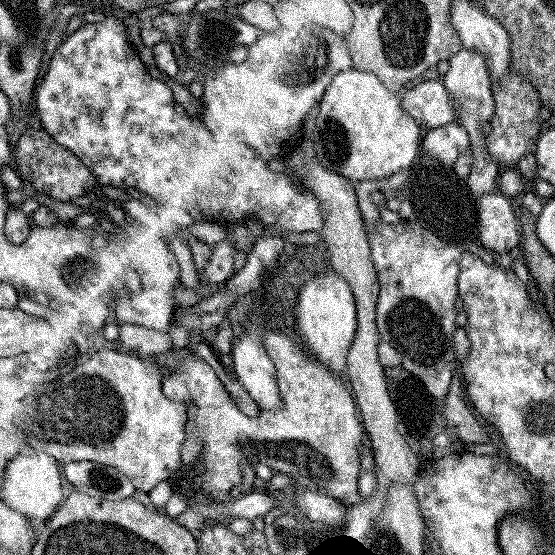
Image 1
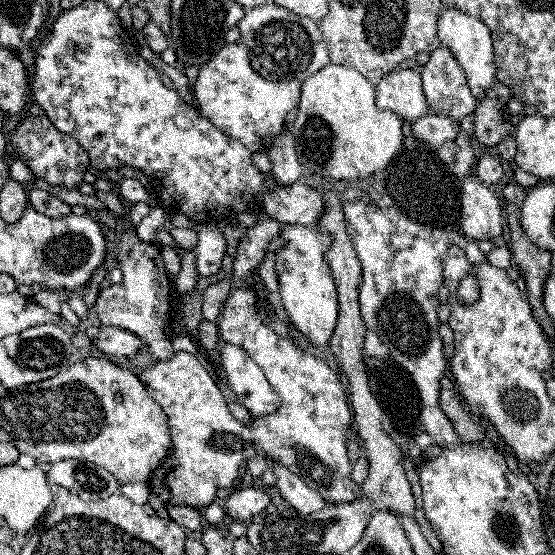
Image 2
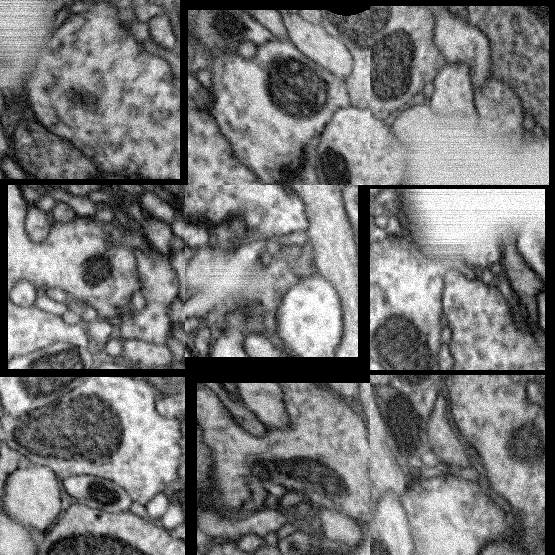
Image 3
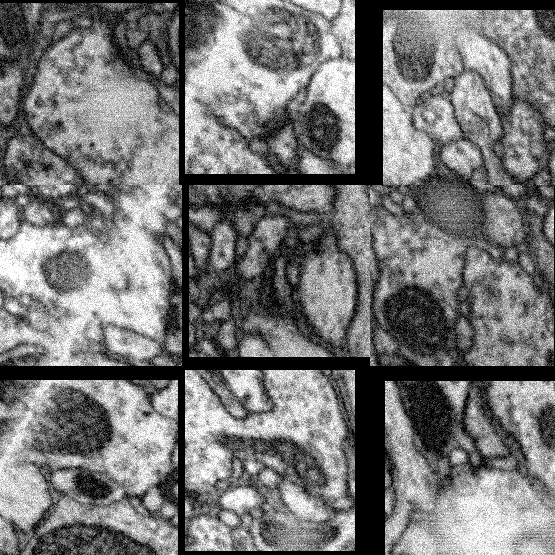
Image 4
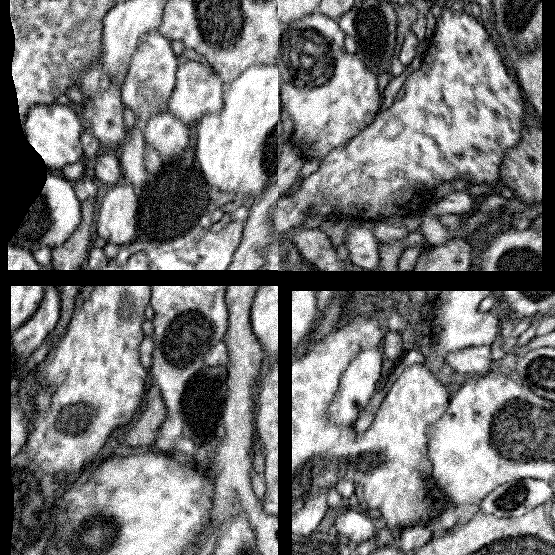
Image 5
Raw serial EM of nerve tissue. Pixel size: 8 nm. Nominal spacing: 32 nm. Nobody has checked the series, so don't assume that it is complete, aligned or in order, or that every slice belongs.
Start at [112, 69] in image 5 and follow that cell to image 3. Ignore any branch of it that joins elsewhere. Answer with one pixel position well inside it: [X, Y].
[460, 42]

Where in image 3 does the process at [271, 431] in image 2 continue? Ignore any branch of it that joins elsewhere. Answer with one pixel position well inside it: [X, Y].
[326, 456]

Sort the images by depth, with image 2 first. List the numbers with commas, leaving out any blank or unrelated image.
2, 5, 4, 1, 3

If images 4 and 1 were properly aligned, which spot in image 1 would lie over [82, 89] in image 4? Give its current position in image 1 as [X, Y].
[96, 85]

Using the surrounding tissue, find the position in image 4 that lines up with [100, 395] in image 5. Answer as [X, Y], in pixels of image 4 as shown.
[531, 397]

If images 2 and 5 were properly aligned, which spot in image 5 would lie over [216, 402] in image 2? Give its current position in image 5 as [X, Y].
[384, 416]

